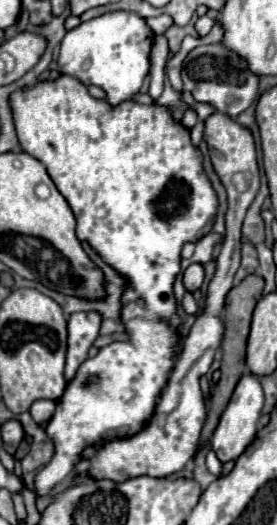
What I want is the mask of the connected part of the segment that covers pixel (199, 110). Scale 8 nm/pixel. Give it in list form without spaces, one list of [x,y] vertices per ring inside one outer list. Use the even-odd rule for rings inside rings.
[[[184,93],[184,103],[188,103],[188,107],[190,107],[192,111],[196,111],[196,115],[198,115],[198,119],[200,119],[200,121],[202,121],[202,119],[206,119],[208,115],[212,115],[212,113],[216,111],[212,105],[198,103],[198,101],[194,101],[194,99],[192,99],[192,95],[186,95],[186,93]]]

